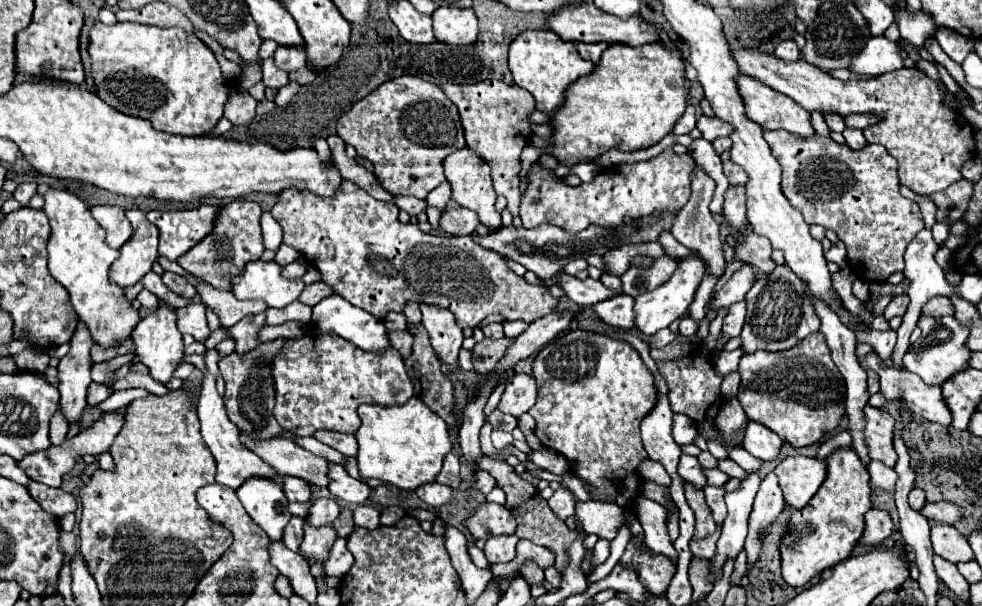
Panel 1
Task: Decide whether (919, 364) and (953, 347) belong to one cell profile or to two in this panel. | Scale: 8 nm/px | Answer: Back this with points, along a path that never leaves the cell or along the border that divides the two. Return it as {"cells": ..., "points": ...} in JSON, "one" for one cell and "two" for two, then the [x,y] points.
{"cells":"one","points":[[936,355]]}

